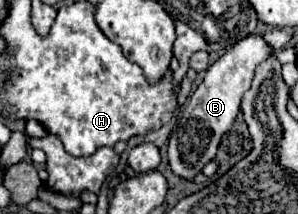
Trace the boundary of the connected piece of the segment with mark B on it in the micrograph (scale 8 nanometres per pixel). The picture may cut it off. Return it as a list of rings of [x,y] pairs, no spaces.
[[[252,33],[246,39],[240,39],[234,47],[230,47],[204,75],[202,83],[190,95],[190,101],[182,113],[178,129],[170,135],[168,145],[168,161],[176,175],[194,179],[202,171],[202,167],[214,159],[216,147],[222,135],[234,123],[240,111],[240,99],[250,89],[256,67],[272,55],[272,47],[264,41],[262,35]]]

